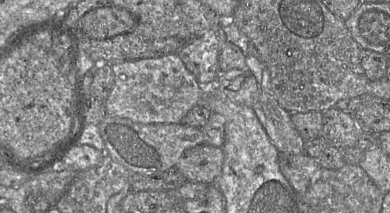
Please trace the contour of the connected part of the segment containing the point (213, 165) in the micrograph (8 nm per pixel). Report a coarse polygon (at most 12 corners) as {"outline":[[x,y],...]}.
{"outline":[[202,144],[176,167],[188,182],[216,183],[222,147]]}

